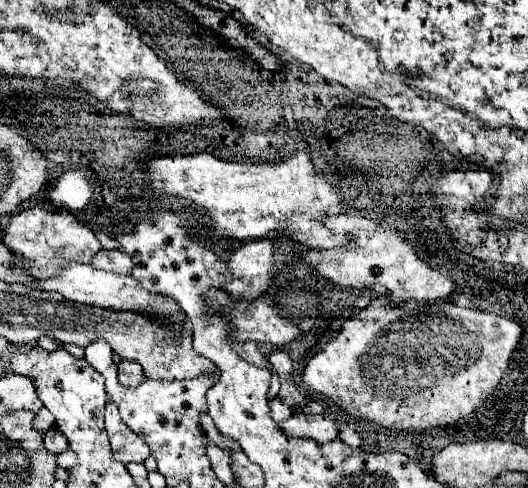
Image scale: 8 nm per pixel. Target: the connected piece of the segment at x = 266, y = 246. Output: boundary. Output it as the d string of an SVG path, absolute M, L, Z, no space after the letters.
M259 239L239 247L227 261L233 281L225 285L225 291L233 299L255 301L275 279L273 269L273 239Z

